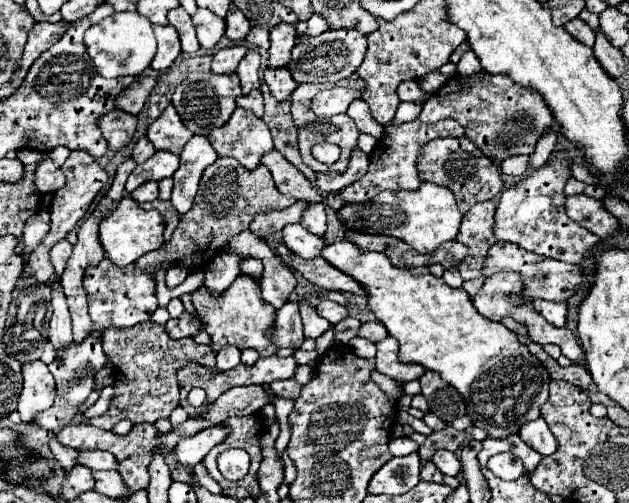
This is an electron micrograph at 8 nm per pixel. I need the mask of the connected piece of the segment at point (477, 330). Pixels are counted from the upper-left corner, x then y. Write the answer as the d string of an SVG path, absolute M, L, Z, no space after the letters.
M340 240L336 244L328 244L322 250L322 258L334 268L352 276L368 296L368 308L374 316L386 326L388 334L400 342L400 362L416 362L424 368L438 372L450 386L454 386L468 404L468 416L474 420L474 426L484 428L490 438L506 438L516 434L524 422L536 420L540 416L540 406L548 398L550 376L542 362L528 352L524 344L518 342L516 334L510 332L504 324L492 322L478 314L472 304L472 298L462 288L450 288L444 278L436 278L430 274L426 266L402 270L390 264L386 254L368 252L358 248L350 240Z

